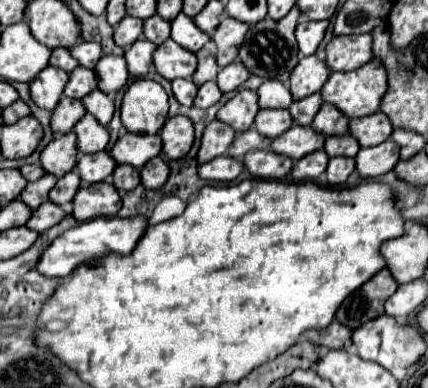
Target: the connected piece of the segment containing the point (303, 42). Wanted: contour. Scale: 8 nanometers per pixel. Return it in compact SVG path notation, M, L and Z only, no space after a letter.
M301 21L297 25L297 43L303 55L313 55L325 35L325 29L329 27L329 21Z

